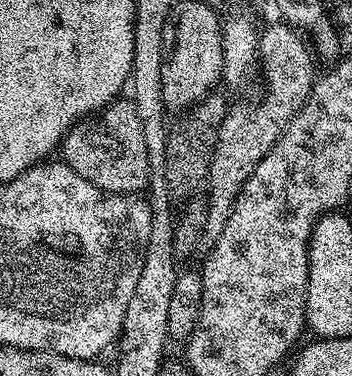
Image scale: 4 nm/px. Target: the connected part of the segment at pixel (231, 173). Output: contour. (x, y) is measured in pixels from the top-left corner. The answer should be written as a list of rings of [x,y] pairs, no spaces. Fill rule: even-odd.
[[[280,20],[275,24],[265,25],[260,30],[258,70],[262,75],[262,82],[264,78],[264,99],[253,110],[248,106],[233,105],[222,120],[218,144],[214,144],[214,160],[210,160],[210,172],[206,179],[208,215],[206,232],[200,241],[201,247],[211,248],[218,236],[222,236],[222,228],[226,228],[226,220],[230,220],[230,212],[246,180],[250,180],[254,168],[262,164],[270,148],[274,148],[274,144],[284,135],[290,120],[294,120],[297,112],[307,104],[318,77],[316,62],[318,63],[317,55],[297,27]]]

